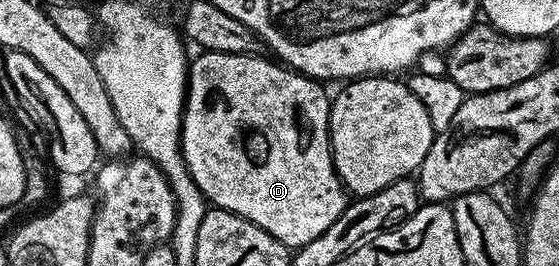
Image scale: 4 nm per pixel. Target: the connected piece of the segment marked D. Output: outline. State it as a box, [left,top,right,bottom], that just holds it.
[179,52,349,250]

